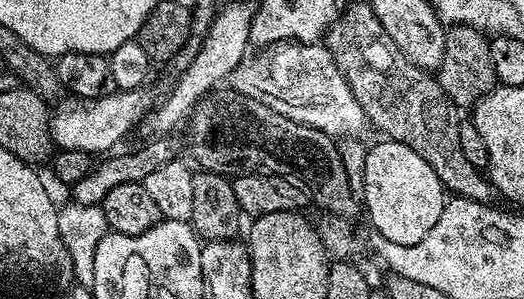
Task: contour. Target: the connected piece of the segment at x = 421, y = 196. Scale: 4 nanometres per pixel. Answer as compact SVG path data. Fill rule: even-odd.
M382 139L379 142L379 145L371 144L366 151L362 177L364 193L361 197L364 202L364 213L370 216L370 221L374 224L373 232L377 236L401 245L420 243L420 239L424 239L424 235L428 235L428 231L436 227L436 219L440 219L448 200L447 190L442 188L436 171L432 171L432 167L428 167L428 163L424 163L424 159L420 159L420 155L412 151L412 147L404 147L404 143L389 139Z

